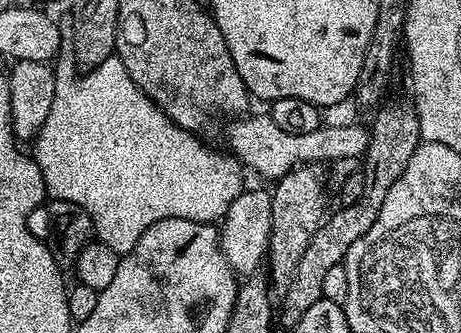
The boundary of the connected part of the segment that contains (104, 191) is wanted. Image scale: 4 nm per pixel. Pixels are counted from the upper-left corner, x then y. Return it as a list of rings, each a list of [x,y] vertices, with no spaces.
[[[117,54],[108,56],[104,61],[100,61],[100,65],[89,68],[85,73],[78,73],[82,75],[74,75],[76,67],[73,62],[70,63],[55,62],[53,64],[56,93],[52,97],[52,109],[48,109],[48,121],[44,121],[44,125],[38,131],[32,143],[32,146],[34,146],[32,157],[38,162],[40,183],[47,196],[63,199],[64,201],[72,201],[76,205],[80,205],[80,209],[84,209],[84,213],[88,213],[88,217],[92,217],[92,225],[94,226],[97,242],[108,245],[108,249],[112,249],[119,257],[129,253],[136,245],[136,241],[140,241],[144,229],[156,225],[156,221],[164,221],[168,217],[176,217],[177,219],[187,219],[197,223],[217,224],[219,220],[226,216],[232,201],[236,201],[236,197],[240,197],[240,193],[247,186],[246,179],[242,176],[244,168],[237,159],[230,155],[227,155],[227,157],[217,155],[212,148],[205,147],[202,144],[205,142],[199,136],[193,135],[191,131],[180,129],[174,124],[139,89],[136,81],[132,81],[132,77],[128,77],[128,69],[124,69],[124,61],[120,61]]]

